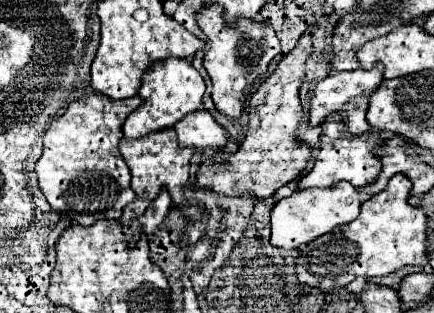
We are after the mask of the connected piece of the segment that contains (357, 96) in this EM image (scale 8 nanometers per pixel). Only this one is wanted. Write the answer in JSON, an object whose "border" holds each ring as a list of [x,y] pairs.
{"border":[[[377,64],[371,70],[351,70],[351,72],[335,72],[329,74],[327,78],[319,80],[313,88],[311,94],[311,110],[309,110],[309,126],[319,126],[325,120],[329,120],[331,114],[339,114],[339,120],[345,122],[347,130],[355,136],[365,134],[371,130],[369,122],[365,120],[365,112],[369,106],[369,96],[373,94],[373,90],[377,90],[377,86],[383,82],[383,66]]]}

